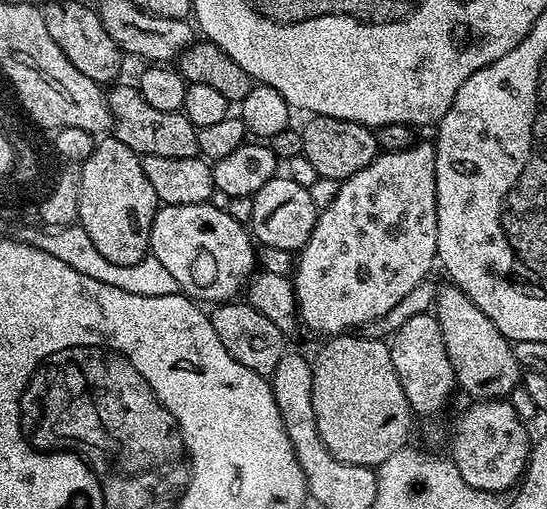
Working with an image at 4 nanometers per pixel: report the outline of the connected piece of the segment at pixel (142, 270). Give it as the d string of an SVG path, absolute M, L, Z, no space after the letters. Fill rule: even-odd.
M65 225L62 227L52 228L47 233L35 233L29 237L30 244L36 245L41 251L53 255L53 259L61 259L73 271L81 271L81 275L89 275L89 279L97 279L106 285L117 287L121 291L129 291L133 295L145 295L146 297L160 297L161 295L173 295L180 292L177 279L169 275L167 270L157 258L150 255L138 261L136 265L114 265L93 247L93 239L83 229L82 225Z

